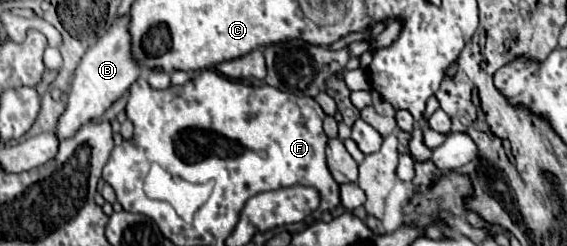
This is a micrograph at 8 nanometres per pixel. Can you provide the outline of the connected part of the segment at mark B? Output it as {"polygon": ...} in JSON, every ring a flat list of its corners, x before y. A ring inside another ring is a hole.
{"polygon":[[121,18,115,20,113,26,105,32,105,36,101,36,97,40,95,46,91,46,85,56,81,58,73,82,71,82,71,90,67,96,67,106,63,110,63,114,57,118,57,126,55,126,55,136,59,140,67,140,73,138,79,128,91,120,99,120,105,110,117,102,129,88,131,84,139,78,141,68,133,62,133,58,129,58,129,32,127,32,127,22,129,18]]}

